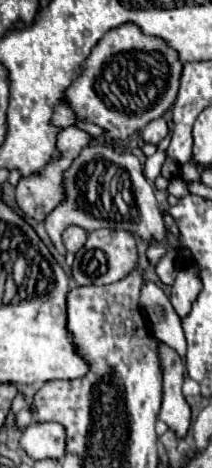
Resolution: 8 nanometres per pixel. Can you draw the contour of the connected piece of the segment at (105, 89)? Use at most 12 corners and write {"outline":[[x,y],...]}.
{"outline":[[127,23],[67,99],[113,139],[163,117],[183,63]]}

